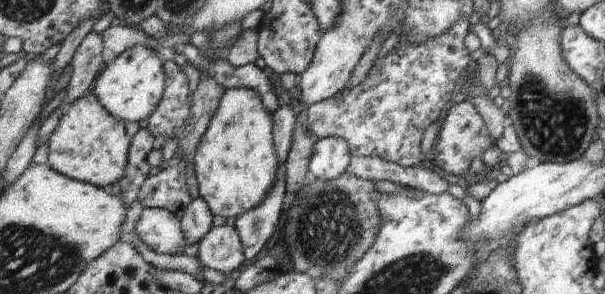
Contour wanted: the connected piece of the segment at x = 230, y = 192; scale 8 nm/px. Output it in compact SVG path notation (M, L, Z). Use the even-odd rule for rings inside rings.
M249 87L226 90L216 115L199 143L193 162L201 197L207 201L214 214L236 219L258 207L277 183L278 168L281 167L274 145L274 117L264 104L262 93Z

